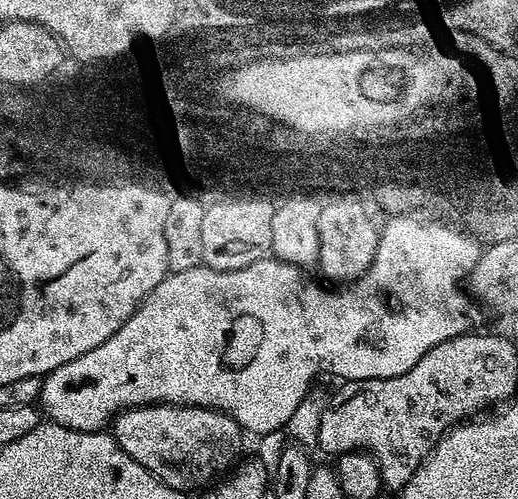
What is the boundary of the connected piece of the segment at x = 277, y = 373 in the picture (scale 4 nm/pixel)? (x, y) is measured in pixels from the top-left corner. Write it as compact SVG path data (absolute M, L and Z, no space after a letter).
M418 214L395 216L389 223L391 224L387 228L381 229L372 266L368 266L368 270L359 280L347 283L345 286L317 284L302 273L305 271L299 265L289 264L277 258L263 258L240 270L221 272L199 266L192 270L170 272L160 282L160 286L156 286L156 290L152 290L152 294L148 294L142 300L142 305L130 315L128 322L124 322L124 326L120 326L120 330L116 330L116 334L108 338L108 342L100 342L96 350L88 350L88 354L80 354L80 358L72 358L72 362L64 362L64 366L56 366L56 370L52 370L49 376L43 379L42 392L37 399L41 415L49 423L59 424L77 432L100 432L119 412L127 408L139 408L145 404L187 404L197 408L217 408L220 412L227 412L247 433L263 434L287 427L289 419L296 411L296 406L299 406L306 392L317 381L314 379L321 372L331 372L334 376L342 376L343 381L348 381L396 378L396 374L404 374L412 370L412 366L416 366L416 362L420 362L420 358L424 358L424 354L428 354L432 346L471 331L473 324L470 323L474 320L474 312L470 309L472 300L464 287L464 281L476 266L480 245L462 228L451 223L443 223L441 220L427 220Z

